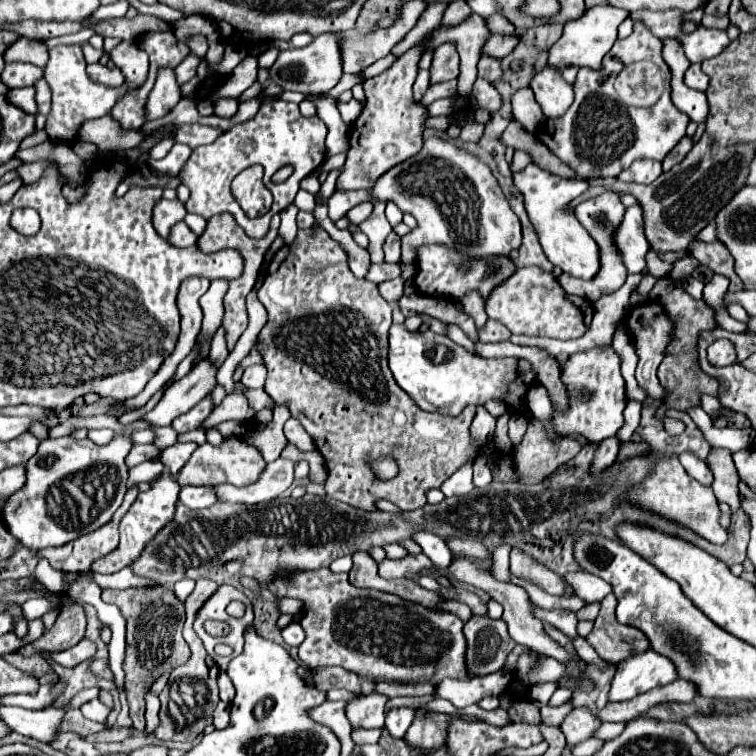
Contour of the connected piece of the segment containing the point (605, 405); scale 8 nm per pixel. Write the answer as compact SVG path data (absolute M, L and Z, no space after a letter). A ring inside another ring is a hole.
M612 346L594 348L584 354L572 354L562 368L560 378L568 386L568 396L570 396L568 412L564 414L554 412L554 428L560 432L560 436L578 432L586 436L590 442L600 442L608 436L614 436L618 428L624 424L622 410L626 406L626 388L624 388L624 378L620 374L620 358L614 354ZM580 390L592 392L590 400L578 398Z

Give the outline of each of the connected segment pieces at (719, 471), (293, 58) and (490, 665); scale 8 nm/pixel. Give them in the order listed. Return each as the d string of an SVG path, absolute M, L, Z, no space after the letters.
M710 448L706 458L708 468L714 474L712 490L720 502L726 502L732 512L738 512L740 502L734 500L734 492L738 492L738 470L732 462L732 452L726 448Z
M322 34L312 40L310 46L300 50L286 50L280 52L274 66L270 68L270 78L286 92L302 92L302 94L324 94L330 90L342 74L342 60L340 60L340 46L334 34Z
M472 616L464 624L464 636L468 640L466 664L472 676L486 676L498 672L504 666L514 642L506 630L506 622L492 620L488 616Z

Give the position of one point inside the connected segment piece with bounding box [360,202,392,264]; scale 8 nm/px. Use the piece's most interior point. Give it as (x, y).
(376, 227)

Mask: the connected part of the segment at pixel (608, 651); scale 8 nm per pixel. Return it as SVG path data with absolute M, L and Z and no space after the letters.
M608 594L600 602L600 612L594 624L594 630L586 636L586 642L598 652L600 658L620 664L628 654L636 654L636 650L648 650L650 642L634 626L620 624L616 620L616 596Z

